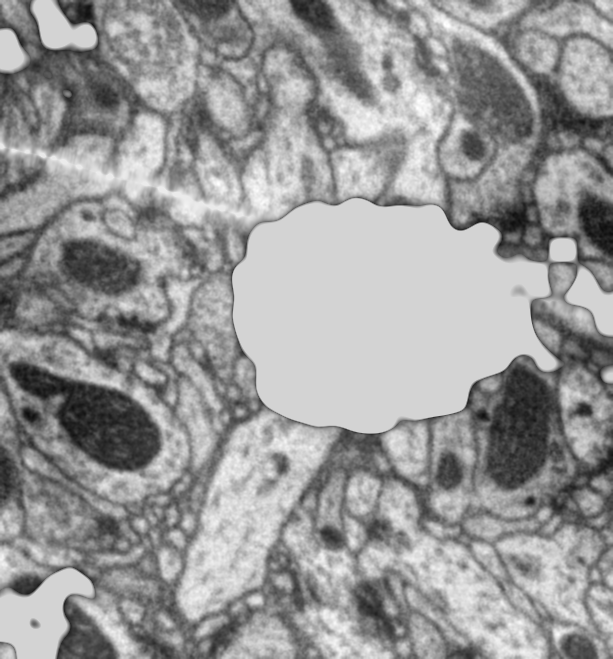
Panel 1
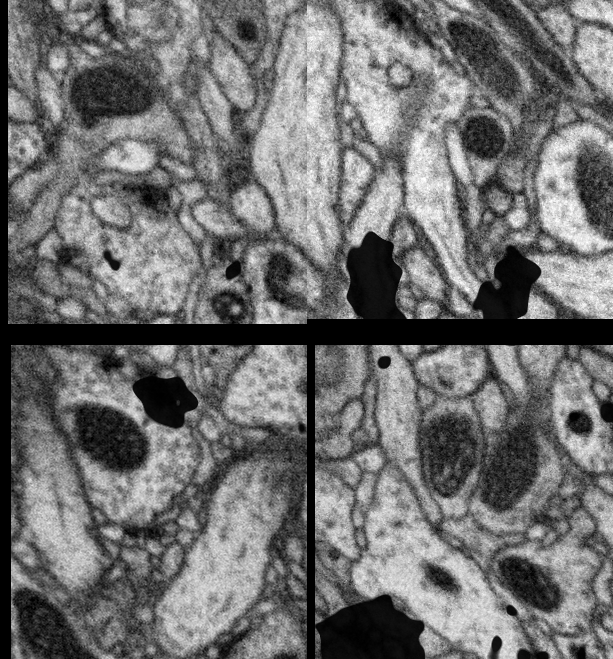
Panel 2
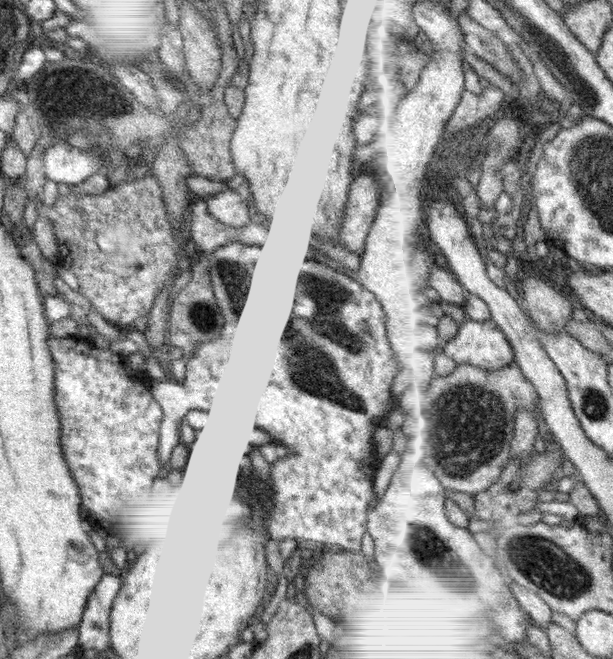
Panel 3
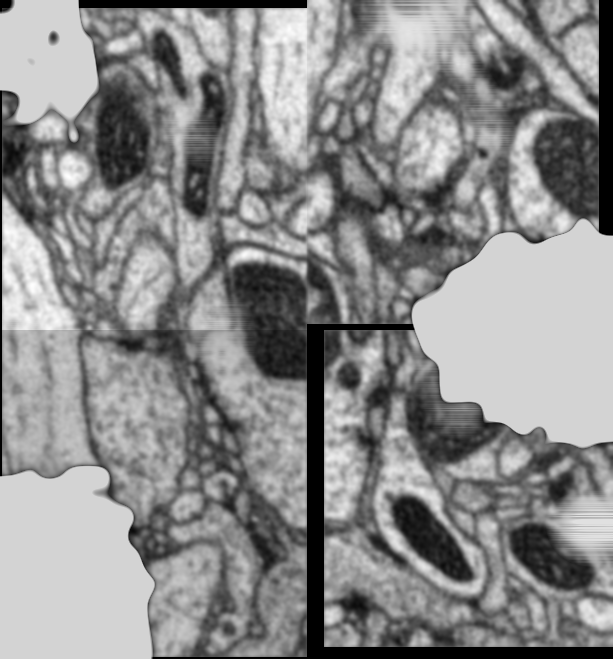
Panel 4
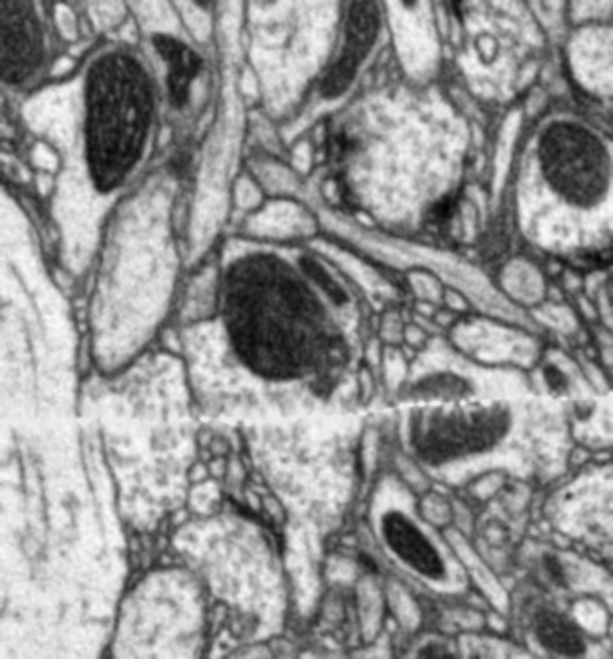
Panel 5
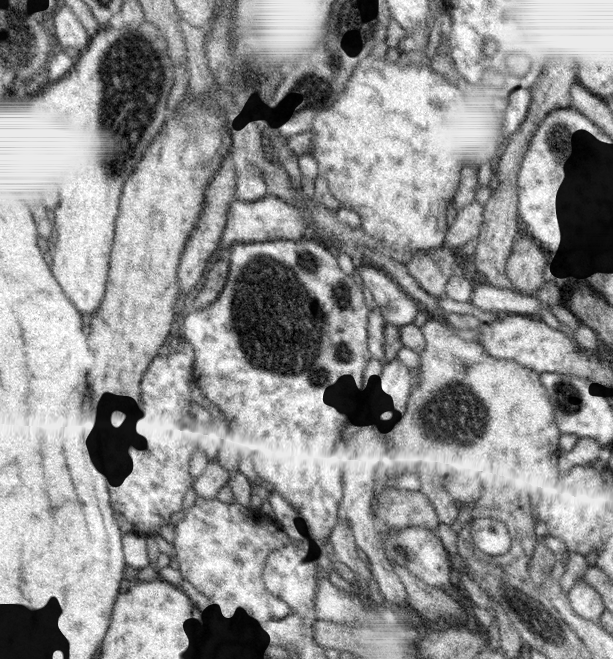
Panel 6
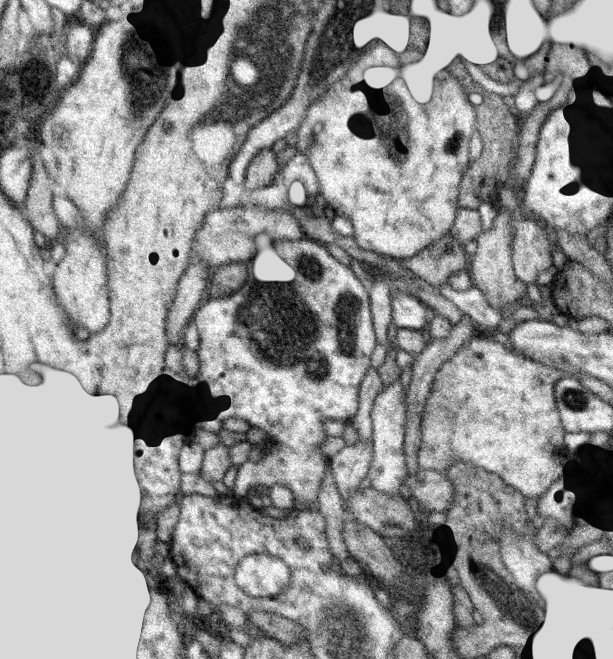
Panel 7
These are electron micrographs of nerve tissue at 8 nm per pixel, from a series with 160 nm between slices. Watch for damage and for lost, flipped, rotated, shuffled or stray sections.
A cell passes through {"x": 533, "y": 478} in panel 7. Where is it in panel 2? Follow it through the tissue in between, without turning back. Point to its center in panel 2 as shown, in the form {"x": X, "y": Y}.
{"x": 454, "y": 443}

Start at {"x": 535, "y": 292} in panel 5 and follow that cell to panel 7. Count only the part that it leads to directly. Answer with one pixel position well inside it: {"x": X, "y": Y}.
{"x": 532, "y": 250}

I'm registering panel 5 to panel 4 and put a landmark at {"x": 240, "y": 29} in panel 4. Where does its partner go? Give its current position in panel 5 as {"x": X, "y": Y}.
{"x": 230, "y": 22}

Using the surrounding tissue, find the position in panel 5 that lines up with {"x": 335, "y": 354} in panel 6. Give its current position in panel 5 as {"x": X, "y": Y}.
{"x": 332, "y": 355}

